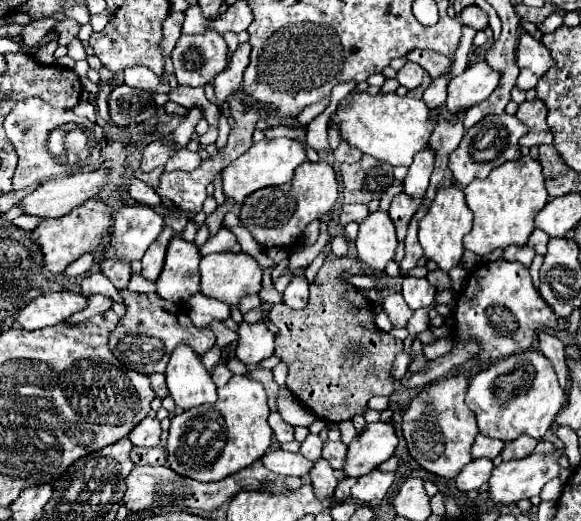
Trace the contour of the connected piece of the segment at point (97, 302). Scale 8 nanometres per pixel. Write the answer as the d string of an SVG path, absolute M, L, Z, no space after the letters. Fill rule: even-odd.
M92 295L92 297L88 297L88 303L86 303L84 311L78 311L76 315L70 315L70 317L64 321L64 325L74 327L76 323L84 323L86 319L90 319L90 317L94 317L94 315L108 311L110 307L112 307L112 299L110 299L110 297Z

